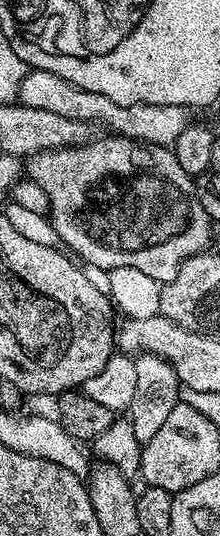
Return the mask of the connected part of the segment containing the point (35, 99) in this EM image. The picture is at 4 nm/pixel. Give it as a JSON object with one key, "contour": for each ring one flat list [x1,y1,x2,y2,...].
{"contour":[[37,70,27,71,20,82,17,103,24,106,36,106,36,110,48,110,51,114,60,114,60,118,79,120,91,126,103,124,106,130,119,136,127,136,130,140,139,141,147,146,173,145,184,130,191,127,191,109,184,106,164,106,163,104,137,104,124,106,120,102,112,102,112,98,104,98,104,94,92,94,92,90,84,90,64,78,51,72]]}

